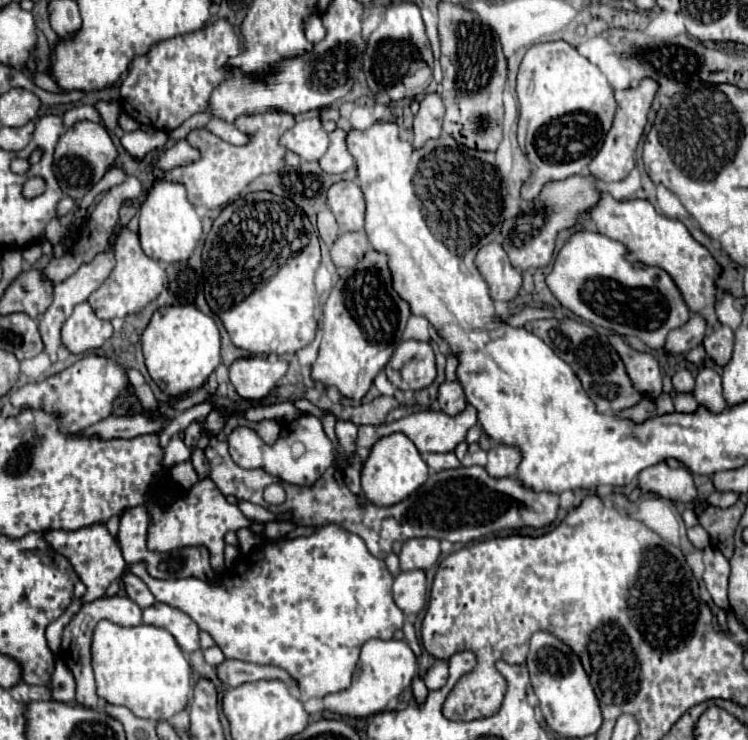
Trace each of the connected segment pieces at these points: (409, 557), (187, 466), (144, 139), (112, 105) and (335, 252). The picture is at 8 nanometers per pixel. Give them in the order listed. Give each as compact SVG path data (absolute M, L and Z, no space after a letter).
M411 538L403 544L399 554L401 570L427 570L439 560L439 540L437 538Z
M181 462L181 464L175 464L171 470L169 470L171 478L183 486L183 488L191 488L193 484L197 484L197 472L193 468L191 462Z
M135 130L135 132L127 132L127 134L121 138L121 146L123 146L135 160L143 160L149 152L161 150L165 144L167 144L167 134L165 134L165 132L145 134L143 130Z
M99 100L99 102L95 102L95 108L99 110L107 130L113 132L113 128L117 126L117 118L119 118L119 104L117 102L103 102L103 100Z
M345 232L331 246L331 258L335 266L355 266L355 262L369 250L365 232Z

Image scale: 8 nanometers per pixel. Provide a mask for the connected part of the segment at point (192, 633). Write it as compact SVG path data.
M155 602L153 606L143 610L143 622L151 624L151 626L165 628L167 632L171 632L173 638L177 640L177 644L185 652L193 652L199 648L199 628L179 608Z

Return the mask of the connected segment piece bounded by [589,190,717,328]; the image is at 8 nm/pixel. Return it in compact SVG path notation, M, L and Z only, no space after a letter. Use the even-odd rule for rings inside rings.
M601 190L601 200L589 210L589 220L597 226L597 232L625 244L627 260L641 262L645 266L659 266L673 276L691 312L705 316L709 328L717 326L715 300L717 300L717 262L703 248L687 228L673 218L661 216L647 200L615 200L609 192Z

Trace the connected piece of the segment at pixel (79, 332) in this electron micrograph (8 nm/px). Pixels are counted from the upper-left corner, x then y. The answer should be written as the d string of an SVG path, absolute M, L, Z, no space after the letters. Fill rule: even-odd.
M83 302L65 320L61 330L61 340L69 352L83 354L101 348L105 340L111 338L111 334L113 334L111 324L107 320L97 318L93 308L87 302Z

